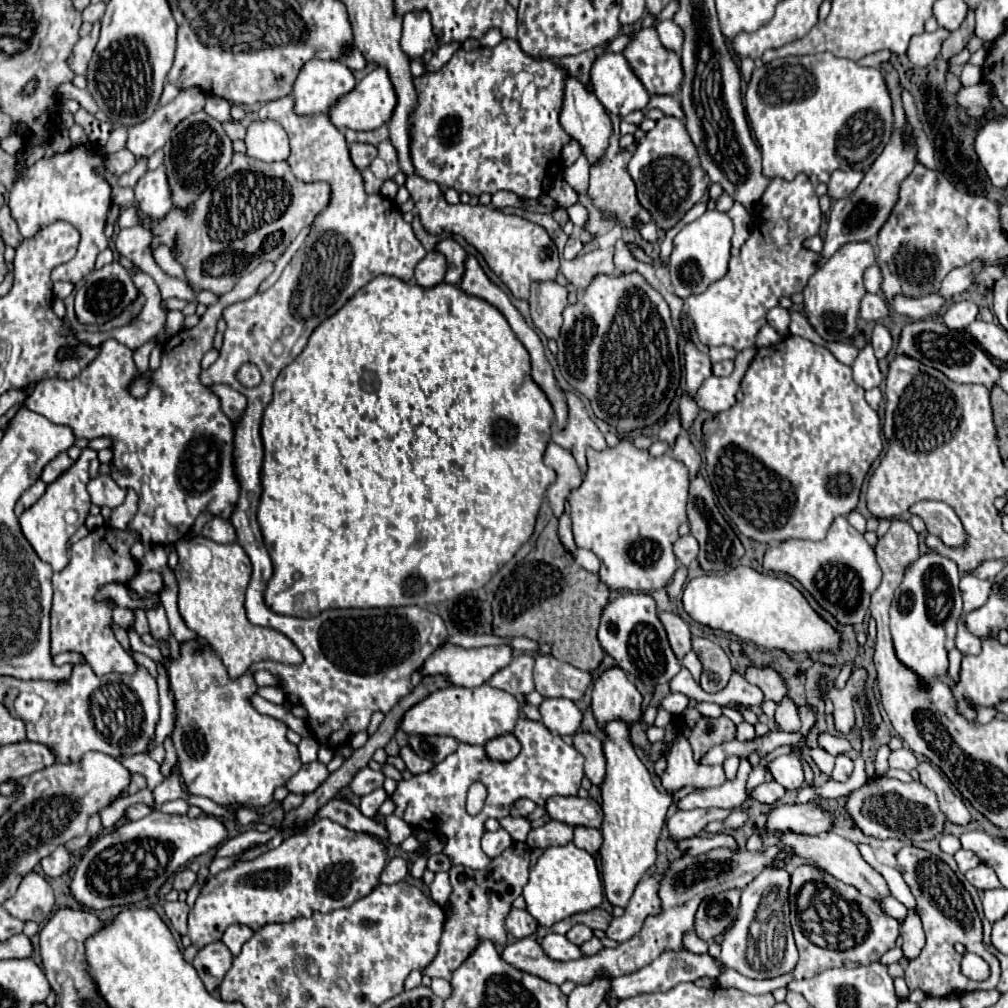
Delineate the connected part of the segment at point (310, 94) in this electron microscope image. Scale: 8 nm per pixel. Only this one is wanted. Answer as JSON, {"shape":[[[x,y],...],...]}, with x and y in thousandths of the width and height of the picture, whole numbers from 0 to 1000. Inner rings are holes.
{"shape":[[[309,60],[301,69],[297,71],[297,77],[293,79],[293,87],[289,91],[289,97],[293,99],[293,111],[295,113],[326,113],[326,109],[338,99],[342,93],[346,93],[352,87],[352,75],[340,62],[328,62],[328,60]]]}

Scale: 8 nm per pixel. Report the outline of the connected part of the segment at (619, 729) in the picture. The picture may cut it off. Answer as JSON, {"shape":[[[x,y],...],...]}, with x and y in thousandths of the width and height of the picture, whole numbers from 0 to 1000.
{"shape":[[[604,714],[598,720],[598,748],[602,756],[602,768],[596,778],[596,804],[598,804],[598,839],[596,859],[598,859],[598,881],[600,891],[606,899],[620,901],[628,889],[628,883],[636,869],[650,857],[652,851],[652,831],[656,827],[662,802],[668,796],[666,788],[656,788],[648,780],[646,768],[630,748],[626,734],[626,722],[618,714]]]}

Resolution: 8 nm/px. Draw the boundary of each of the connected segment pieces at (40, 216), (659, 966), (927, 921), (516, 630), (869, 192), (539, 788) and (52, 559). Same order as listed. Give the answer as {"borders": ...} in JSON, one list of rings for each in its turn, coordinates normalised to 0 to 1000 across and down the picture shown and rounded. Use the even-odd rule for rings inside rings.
{"borders":[[[[80,143],[63,153],[53,153],[51,157],[43,155],[37,159],[19,181],[13,183],[9,190],[9,206],[11,214],[17,218],[23,236],[31,236],[37,232],[39,224],[64,218],[70,220],[80,230],[80,240],[74,256],[68,262],[61,262],[51,270],[51,278],[82,278],[92,266],[94,256],[100,248],[108,244],[102,226],[106,218],[106,208],[110,206],[110,183],[102,177],[104,161],[102,153],[96,145]]],[[[674,942],[674,944],[658,944],[646,958],[640,958],[638,962],[632,962],[630,966],[620,966],[614,970],[606,972],[606,986],[612,990],[626,990],[630,986],[640,986],[640,984],[662,984],[664,980],[670,980],[676,974],[689,974],[691,970],[711,970],[715,966],[715,956],[705,950],[703,946],[686,946],[684,942]]],[[[896,839],[890,847],[890,863],[894,865],[898,877],[904,881],[904,887],[910,893],[910,905],[916,915],[920,937],[910,950],[906,950],[898,960],[898,972],[902,982],[914,982],[924,990],[939,990],[947,986],[959,986],[969,982],[989,980],[993,970],[991,952],[975,937],[975,919],[967,903],[963,887],[951,875],[947,865],[930,849],[912,843],[908,839]],[[953,935],[961,944],[971,946],[983,960],[983,968],[977,974],[965,974],[953,966],[953,946],[947,942],[947,937]]],[[[547,514],[531,544],[511,562],[509,571],[495,579],[489,605],[489,629],[495,633],[523,631],[537,639],[549,641],[549,651],[574,665],[588,667],[598,645],[592,633],[596,607],[604,595],[604,585],[592,573],[578,565],[553,532],[553,514]]],[[[886,131],[884,141],[878,145],[878,149],[872,153],[872,157],[866,161],[854,183],[838,196],[830,198],[822,210],[822,224],[818,234],[818,244],[814,248],[814,262],[824,256],[836,242],[840,240],[852,240],[852,238],[866,238],[872,230],[872,224],[880,218],[880,212],[884,210],[884,204],[888,204],[888,188],[892,188],[892,181],[904,171],[904,165],[908,163],[908,143],[904,137],[902,147],[896,145],[894,133]]],[[[531,718],[531,730],[527,730],[527,750],[513,750],[507,756],[489,756],[479,740],[465,740],[457,736],[449,748],[432,758],[426,766],[410,770],[408,774],[398,774],[392,788],[388,788],[388,794],[394,798],[392,810],[412,821],[422,821],[441,829],[441,849],[447,857],[481,863],[487,855],[475,839],[481,825],[481,813],[485,810],[505,810],[505,802],[513,792],[525,792],[537,800],[551,788],[572,788],[580,768],[578,758],[580,752],[566,738],[561,738],[539,718]],[[469,776],[479,776],[483,782],[481,800],[473,810],[465,810],[461,804],[463,784]]],[[[84,444],[80,448],[80,452],[72,458],[72,462],[68,462],[55,478],[51,478],[47,482],[45,490],[31,504],[27,504],[19,512],[19,520],[21,520],[21,526],[23,526],[25,534],[31,538],[31,542],[35,544],[39,554],[43,558],[49,558],[55,567],[61,567],[61,565],[66,563],[66,560],[68,560],[66,536],[76,528],[78,522],[84,520],[84,514],[88,510],[90,496],[88,496],[88,490],[86,490],[86,478],[88,478],[86,464],[88,464],[88,458],[96,454],[96,451],[96,447]],[[66,508],[76,510],[76,516],[72,520],[66,518],[66,514],[64,514]]]]}

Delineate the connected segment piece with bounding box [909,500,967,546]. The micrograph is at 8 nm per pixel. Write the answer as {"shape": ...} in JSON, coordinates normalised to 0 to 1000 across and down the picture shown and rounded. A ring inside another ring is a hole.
{"shape":[[[916,496],[904,502],[902,508],[914,512],[920,520],[920,528],[932,532],[941,542],[955,542],[955,538],[959,536],[949,510],[938,498]]]}

